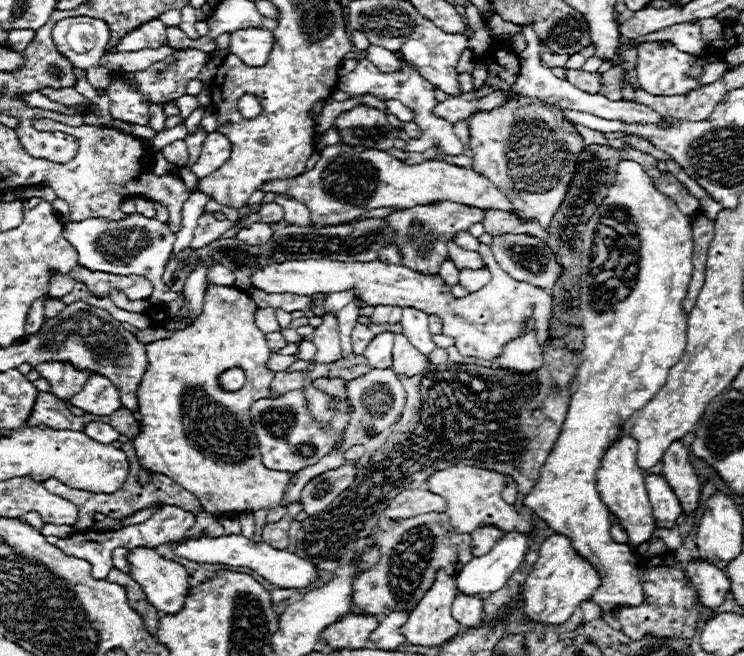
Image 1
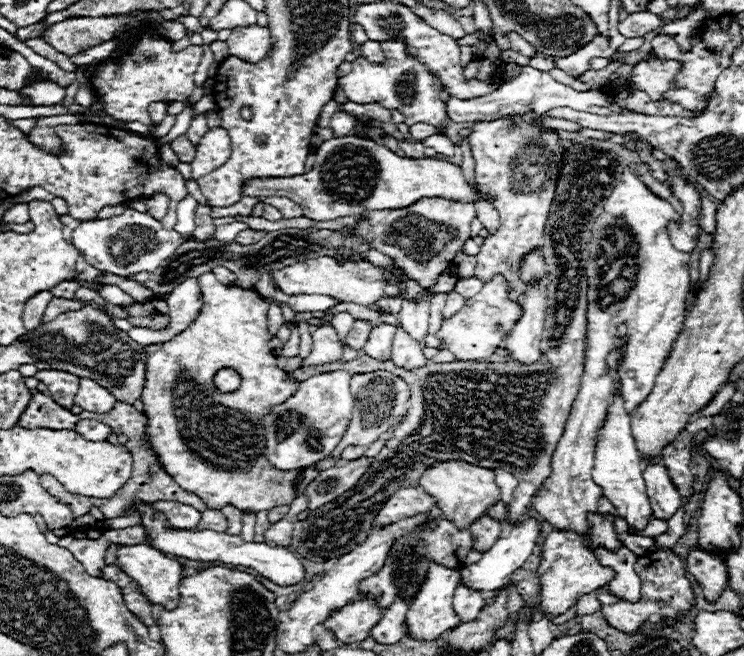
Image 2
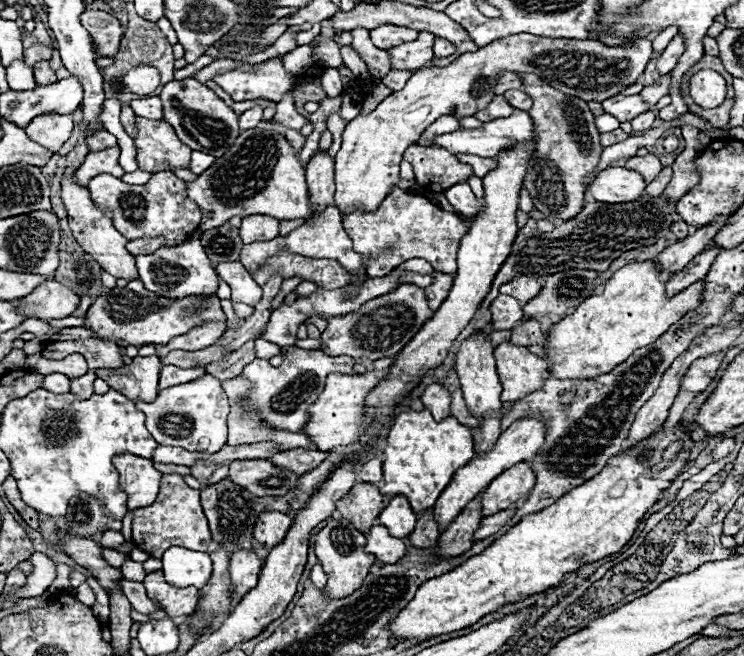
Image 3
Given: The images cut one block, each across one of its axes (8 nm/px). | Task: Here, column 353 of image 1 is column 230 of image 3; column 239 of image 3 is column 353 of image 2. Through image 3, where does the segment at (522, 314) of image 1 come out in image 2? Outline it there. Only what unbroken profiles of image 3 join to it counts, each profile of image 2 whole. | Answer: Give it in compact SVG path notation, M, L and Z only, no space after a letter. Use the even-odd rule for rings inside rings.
M322 256L322 258L308 258L306 262L296 262L294 266L286 266L282 270L270 270L270 276L274 278L274 284L280 292L288 296L300 296L300 294L328 294L342 302L356 302L356 304L376 304L384 296L398 296L400 286L396 278L386 278L384 270L366 262L346 262L340 264L334 258Z

